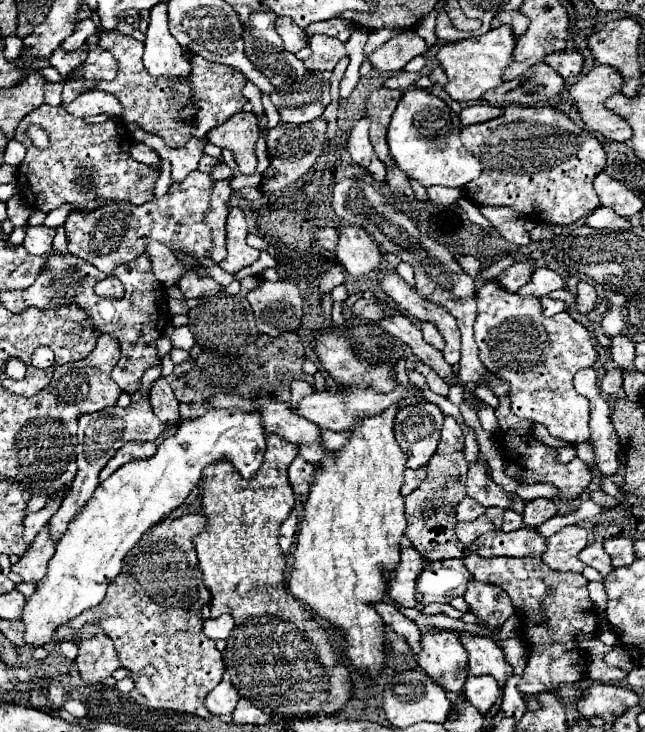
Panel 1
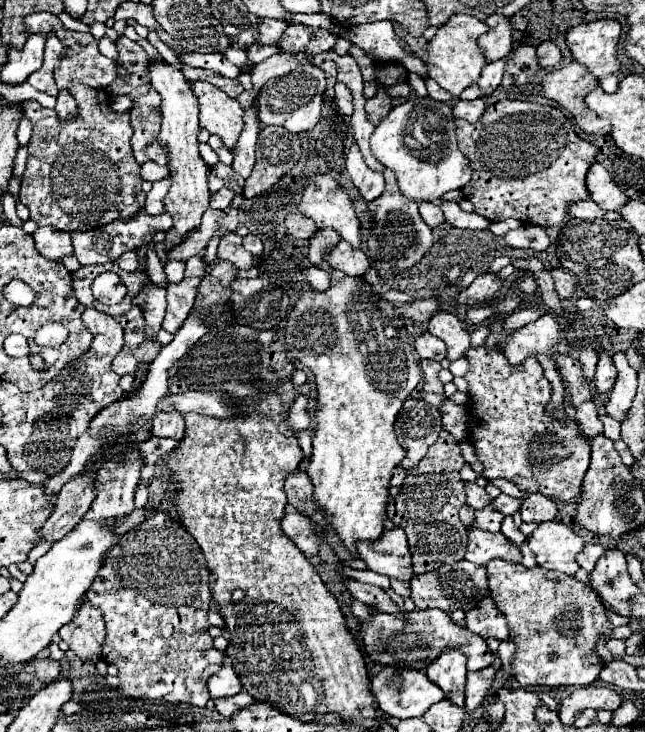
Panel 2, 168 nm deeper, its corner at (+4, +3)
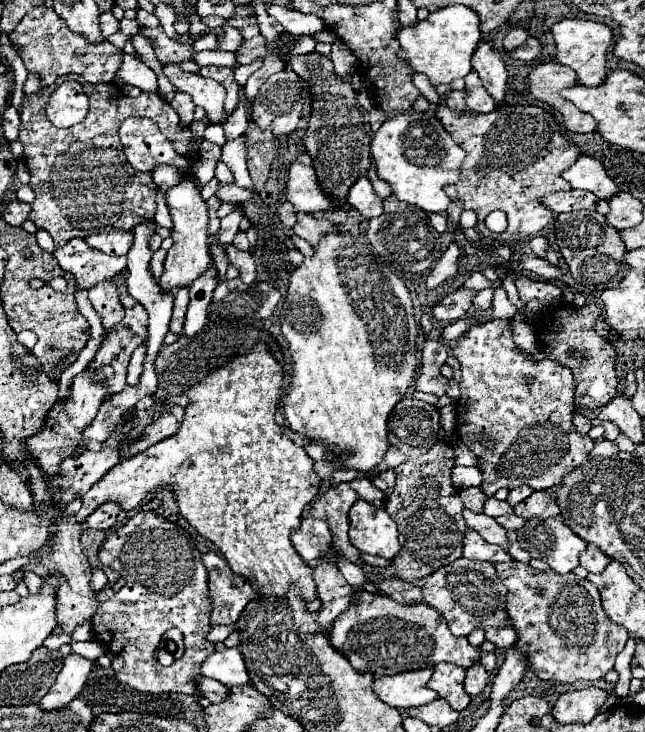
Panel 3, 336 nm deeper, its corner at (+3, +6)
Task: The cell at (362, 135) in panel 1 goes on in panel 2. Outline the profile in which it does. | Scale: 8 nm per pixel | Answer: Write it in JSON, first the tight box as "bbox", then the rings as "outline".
{"bbox":[346,143,384,201],"outline":[[[352,143],[350,151],[346,155],[346,169],[350,173],[352,183],[358,187],[360,195],[366,201],[372,201],[372,199],[382,195],[382,191],[384,191],[384,177],[382,177],[380,171],[374,171],[374,169],[370,169],[364,163],[364,157],[362,157],[362,153],[358,149],[358,143]]]}

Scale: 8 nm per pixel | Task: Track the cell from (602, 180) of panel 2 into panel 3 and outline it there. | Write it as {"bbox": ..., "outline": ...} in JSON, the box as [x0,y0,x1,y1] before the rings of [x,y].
{"bbox":[563,154,619,200],"outline":[[[581,154],[577,158],[577,162],[563,172],[563,178],[571,184],[571,188],[587,190],[603,200],[607,200],[619,192],[615,182],[607,176],[603,164],[591,156],[585,156],[585,154]]]}

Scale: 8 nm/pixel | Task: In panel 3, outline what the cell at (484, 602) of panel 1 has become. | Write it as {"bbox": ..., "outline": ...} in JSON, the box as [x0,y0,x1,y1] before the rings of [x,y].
{"bbox":[485,628,517,648],"outline":[[[485,628],[485,638],[497,648],[509,648],[517,640],[517,632],[513,628]]]}

